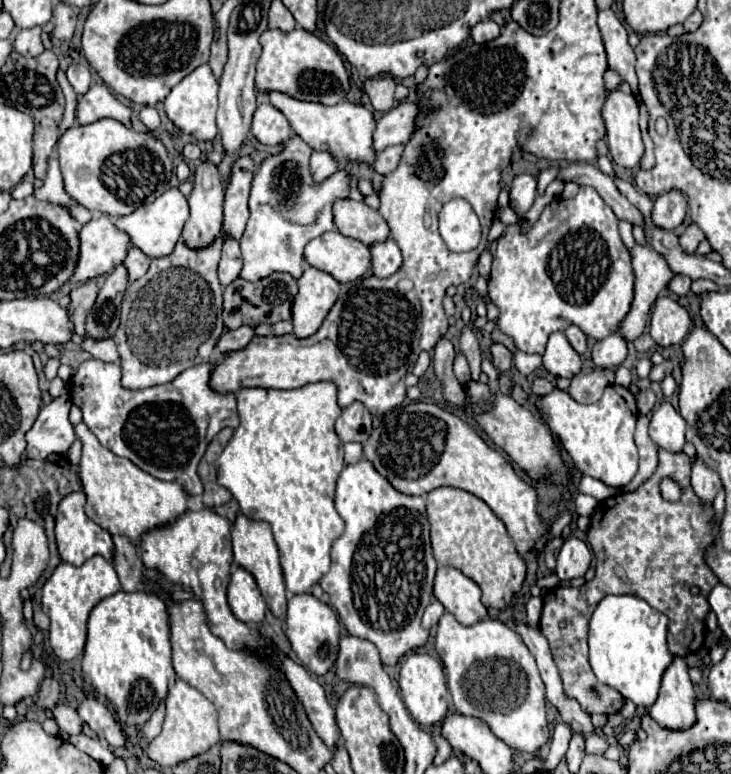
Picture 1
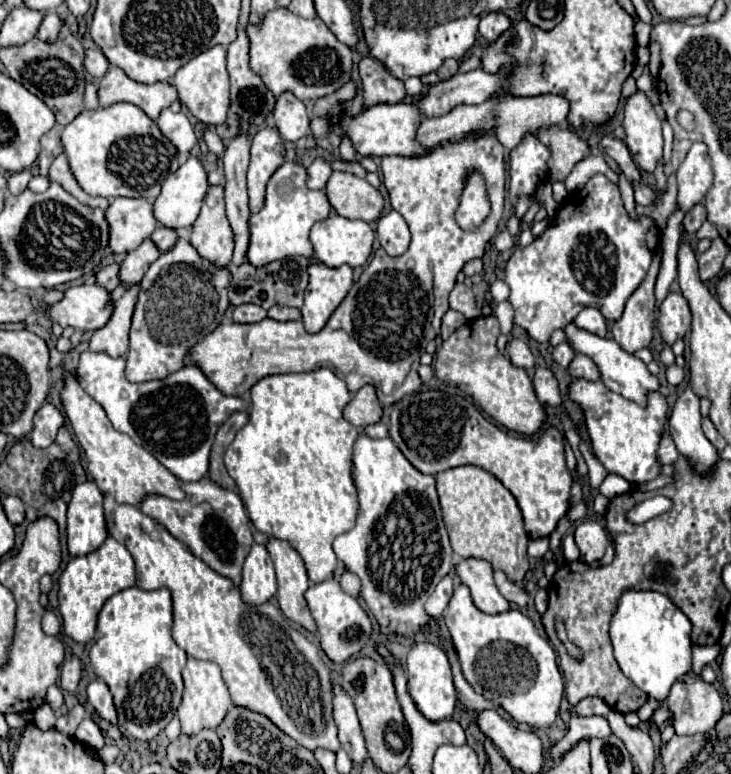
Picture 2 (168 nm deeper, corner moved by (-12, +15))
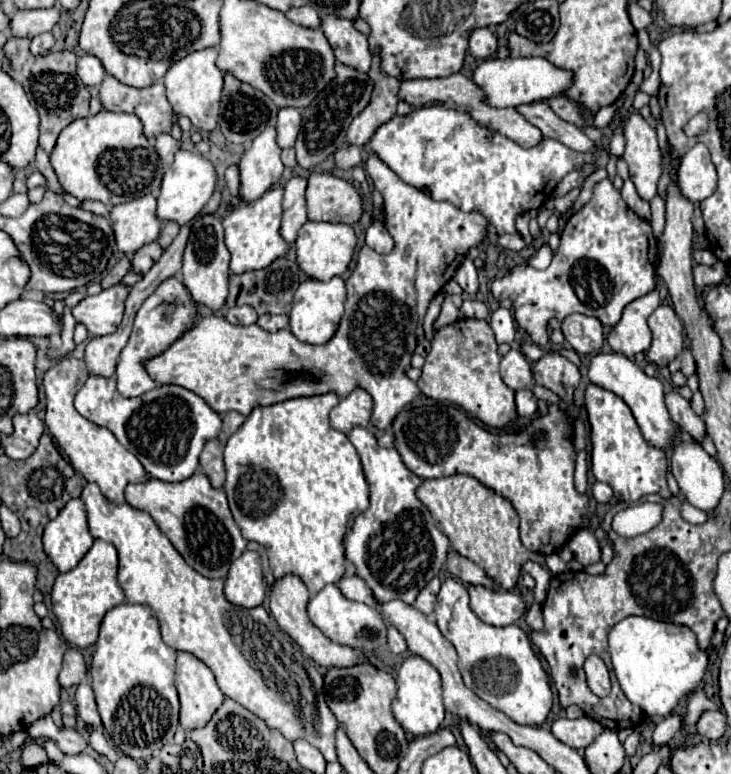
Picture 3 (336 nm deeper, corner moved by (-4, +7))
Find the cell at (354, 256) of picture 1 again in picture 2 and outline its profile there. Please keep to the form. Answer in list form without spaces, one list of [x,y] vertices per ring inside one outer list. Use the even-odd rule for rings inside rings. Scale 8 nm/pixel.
[[[330,214],[326,220],[320,220],[312,226],[310,230],[310,240],[314,246],[314,252],[318,256],[320,262],[324,262],[326,266],[342,266],[348,264],[350,268],[358,268],[362,264],[366,264],[368,256],[372,254],[372,244],[374,244],[374,232],[368,226],[368,222],[362,220],[348,220],[340,214]]]

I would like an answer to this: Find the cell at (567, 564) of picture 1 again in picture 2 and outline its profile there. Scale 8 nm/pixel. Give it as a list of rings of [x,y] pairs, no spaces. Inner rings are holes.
[[[584,520],[576,526],[576,544],[580,548],[580,560],[586,564],[592,564],[600,560],[608,546],[608,534],[604,526],[592,520]]]

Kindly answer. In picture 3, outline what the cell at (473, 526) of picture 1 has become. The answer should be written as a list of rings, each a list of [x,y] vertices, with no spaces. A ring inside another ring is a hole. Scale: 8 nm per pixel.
[[[454,474],[448,478],[422,480],[416,488],[416,496],[430,510],[438,528],[448,536],[452,548],[476,562],[500,588],[512,590],[516,586],[526,560],[536,561],[547,568],[543,554],[528,550],[520,542],[518,514],[514,506],[476,478],[468,474]]]

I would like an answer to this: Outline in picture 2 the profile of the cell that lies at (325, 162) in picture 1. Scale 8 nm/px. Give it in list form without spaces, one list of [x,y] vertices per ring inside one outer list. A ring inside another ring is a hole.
[[[318,156],[318,158],[308,166],[308,180],[306,180],[308,188],[324,188],[332,172],[334,172],[334,170],[332,170],[330,162],[328,162],[326,158]]]

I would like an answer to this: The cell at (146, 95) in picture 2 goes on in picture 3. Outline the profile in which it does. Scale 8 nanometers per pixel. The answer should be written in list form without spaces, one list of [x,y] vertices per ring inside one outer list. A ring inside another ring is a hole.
[[[106,76],[102,86],[100,86],[100,100],[104,104],[106,110],[110,112],[128,112],[128,114],[136,114],[142,124],[144,124],[144,136],[154,142],[160,134],[164,132],[170,132],[172,126],[176,124],[176,114],[172,110],[172,106],[168,104],[166,100],[166,92],[164,92],[164,84],[158,80],[146,88],[132,88],[132,86],[126,86],[122,82],[118,82],[114,76]]]

